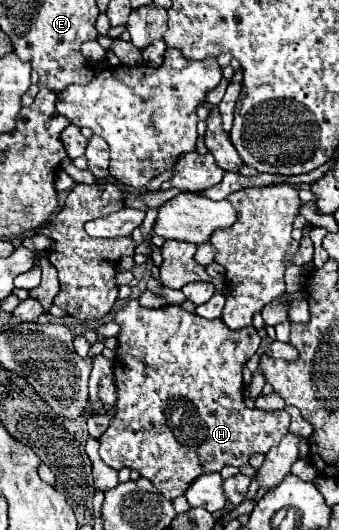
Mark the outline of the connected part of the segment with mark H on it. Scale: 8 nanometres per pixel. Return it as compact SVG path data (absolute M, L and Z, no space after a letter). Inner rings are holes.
M129 299L127 305L115 313L115 323L121 327L113 361L117 415L99 439L101 459L115 471L123 467L135 469L141 477L149 479L165 499L175 499L183 495L199 475L221 471L225 465L241 467L253 453L267 453L289 433L291 417L287 411L249 409L243 399L241 371L261 343L255 327L231 331L221 319L209 321L187 313L179 305L145 309L137 299Z

